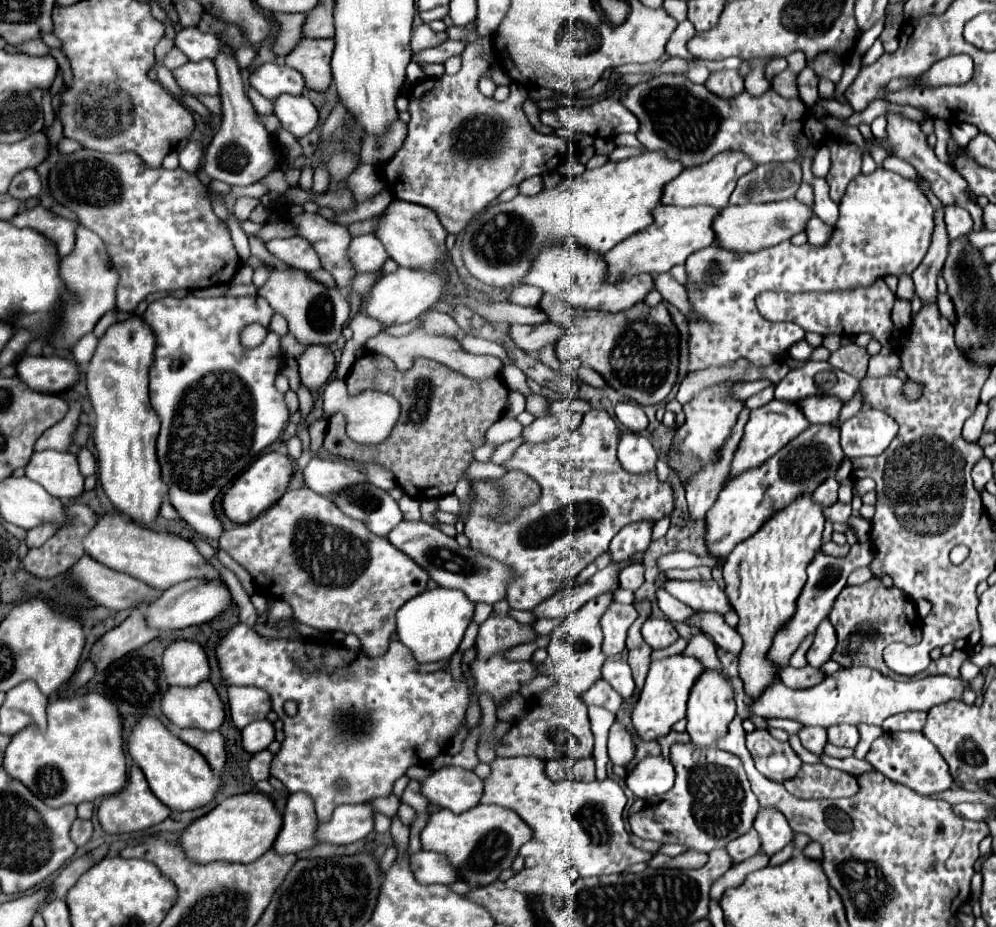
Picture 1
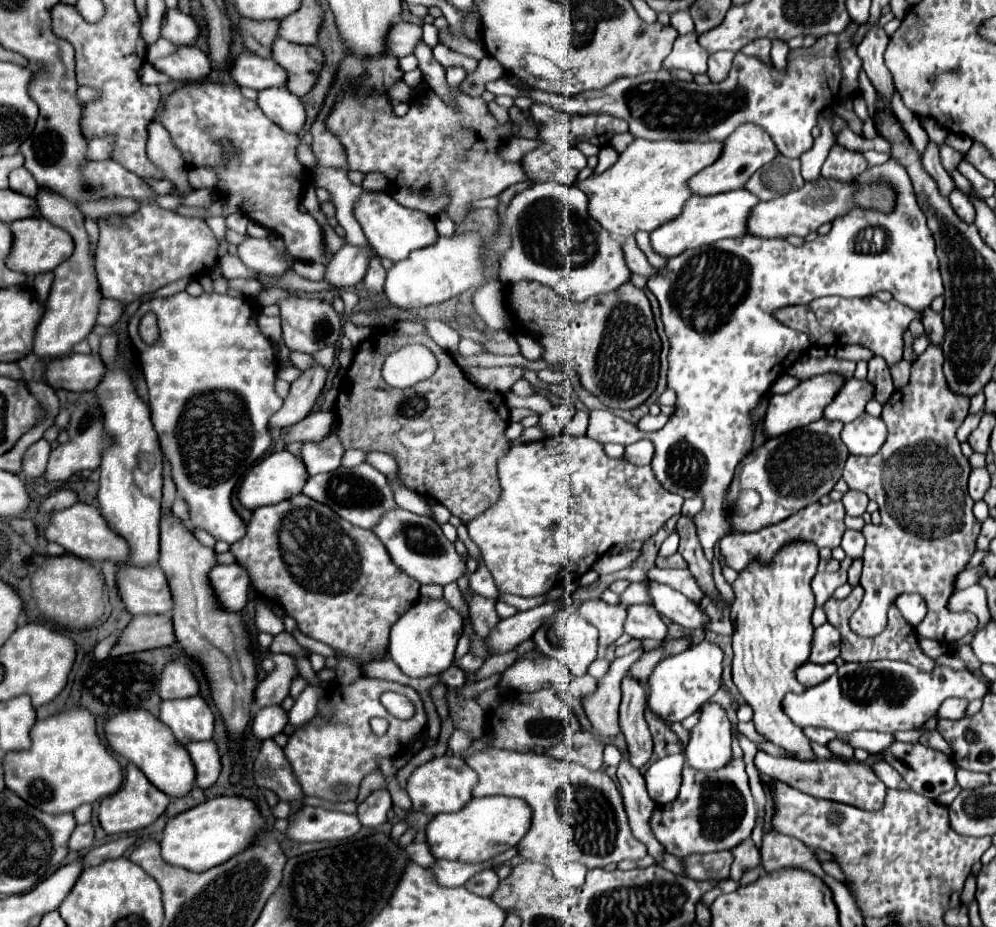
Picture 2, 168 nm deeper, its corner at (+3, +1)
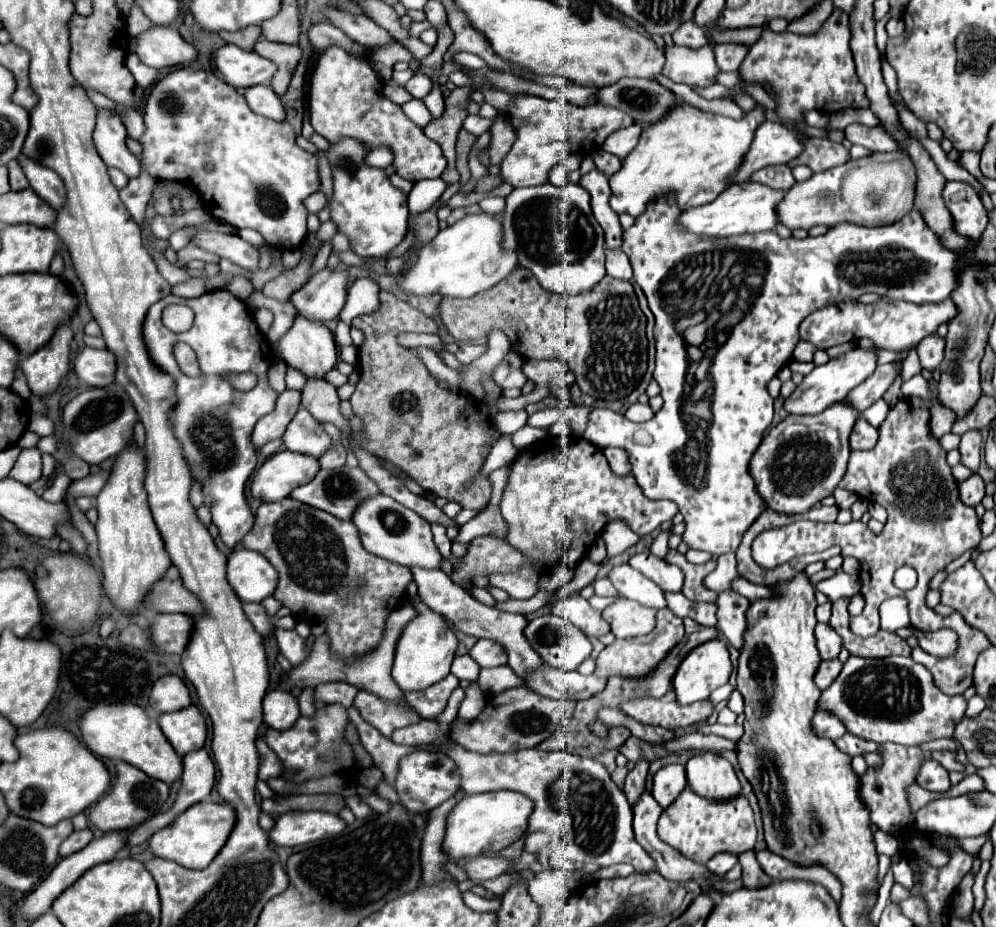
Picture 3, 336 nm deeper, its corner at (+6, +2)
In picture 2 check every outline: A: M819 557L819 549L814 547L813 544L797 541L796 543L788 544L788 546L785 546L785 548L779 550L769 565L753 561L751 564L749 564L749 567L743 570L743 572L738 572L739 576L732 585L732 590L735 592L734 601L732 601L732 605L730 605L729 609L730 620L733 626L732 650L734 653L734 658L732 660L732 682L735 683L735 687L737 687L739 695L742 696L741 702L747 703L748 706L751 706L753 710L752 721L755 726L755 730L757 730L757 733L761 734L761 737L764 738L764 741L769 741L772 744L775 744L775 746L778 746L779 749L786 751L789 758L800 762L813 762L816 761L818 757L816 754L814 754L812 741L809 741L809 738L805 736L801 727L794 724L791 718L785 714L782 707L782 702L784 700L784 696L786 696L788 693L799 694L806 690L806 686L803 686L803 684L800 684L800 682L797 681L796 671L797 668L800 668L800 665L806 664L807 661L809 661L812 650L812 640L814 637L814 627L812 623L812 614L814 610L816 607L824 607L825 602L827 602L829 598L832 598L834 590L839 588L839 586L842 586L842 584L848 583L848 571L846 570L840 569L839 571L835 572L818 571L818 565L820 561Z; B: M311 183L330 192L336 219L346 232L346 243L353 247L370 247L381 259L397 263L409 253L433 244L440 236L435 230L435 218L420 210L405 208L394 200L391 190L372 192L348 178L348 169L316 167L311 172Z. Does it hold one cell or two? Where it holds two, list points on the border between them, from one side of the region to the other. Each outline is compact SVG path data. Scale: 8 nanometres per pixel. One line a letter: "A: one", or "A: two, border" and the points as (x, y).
A: two, border (817, 570), (810, 581), (816, 606)
B: two, border (364, 191), (356, 198), (352, 213), (370, 246)

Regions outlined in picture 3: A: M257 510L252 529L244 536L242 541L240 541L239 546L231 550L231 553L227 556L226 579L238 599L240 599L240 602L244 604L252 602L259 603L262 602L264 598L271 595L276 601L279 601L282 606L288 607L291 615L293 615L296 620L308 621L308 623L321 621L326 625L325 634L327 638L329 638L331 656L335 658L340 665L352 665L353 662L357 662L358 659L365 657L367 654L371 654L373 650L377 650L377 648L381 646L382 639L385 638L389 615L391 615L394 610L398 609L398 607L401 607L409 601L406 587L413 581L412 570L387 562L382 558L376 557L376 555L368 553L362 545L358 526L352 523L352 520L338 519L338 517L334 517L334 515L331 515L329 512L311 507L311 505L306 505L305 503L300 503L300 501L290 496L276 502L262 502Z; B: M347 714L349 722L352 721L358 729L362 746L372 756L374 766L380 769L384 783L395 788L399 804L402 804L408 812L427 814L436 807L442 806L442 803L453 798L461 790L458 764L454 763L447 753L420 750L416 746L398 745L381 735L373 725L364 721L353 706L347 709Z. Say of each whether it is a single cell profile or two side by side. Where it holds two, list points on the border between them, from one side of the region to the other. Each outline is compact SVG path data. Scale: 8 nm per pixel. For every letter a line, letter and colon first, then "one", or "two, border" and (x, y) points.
A: two, border (239, 546), (260, 553), (277, 573), (277, 581), (271, 595)
B: two, border (420, 750), (406, 754), (399, 761), (397, 774), (394, 779), (395, 787)

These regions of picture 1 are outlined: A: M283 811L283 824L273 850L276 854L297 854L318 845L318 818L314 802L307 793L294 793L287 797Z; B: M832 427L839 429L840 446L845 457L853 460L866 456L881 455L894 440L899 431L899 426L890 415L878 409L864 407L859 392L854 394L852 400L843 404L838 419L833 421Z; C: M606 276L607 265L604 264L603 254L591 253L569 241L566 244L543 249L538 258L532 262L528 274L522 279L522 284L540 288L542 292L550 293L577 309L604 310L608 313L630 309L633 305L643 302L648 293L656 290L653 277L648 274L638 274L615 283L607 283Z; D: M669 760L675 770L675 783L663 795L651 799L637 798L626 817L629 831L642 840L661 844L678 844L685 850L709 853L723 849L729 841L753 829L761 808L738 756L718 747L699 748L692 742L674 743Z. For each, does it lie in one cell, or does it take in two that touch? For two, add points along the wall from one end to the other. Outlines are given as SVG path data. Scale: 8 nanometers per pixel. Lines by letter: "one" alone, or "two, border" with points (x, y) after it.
A: one
B: two, border (863, 406), (851, 416), (839, 428)
C: one
D: one

